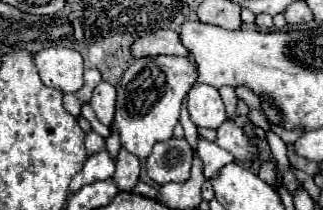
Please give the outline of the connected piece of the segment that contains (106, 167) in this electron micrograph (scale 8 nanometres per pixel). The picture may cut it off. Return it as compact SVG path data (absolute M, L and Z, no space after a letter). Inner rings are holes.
M103 150L99 154L93 154L93 156L87 158L83 170L73 176L69 190L71 190L71 194L75 194L87 184L93 184L97 180L113 178L113 172L115 172L115 164L113 164L113 158L109 156L107 150Z

